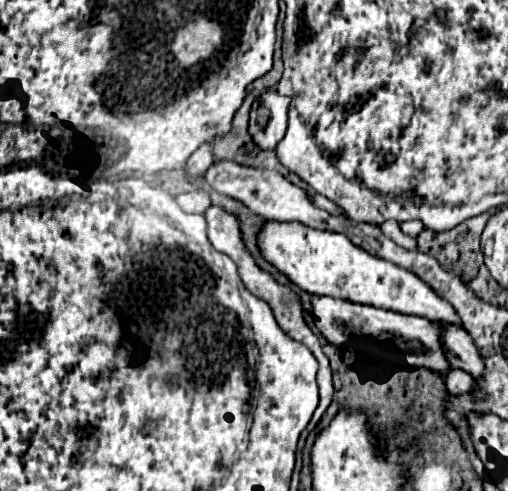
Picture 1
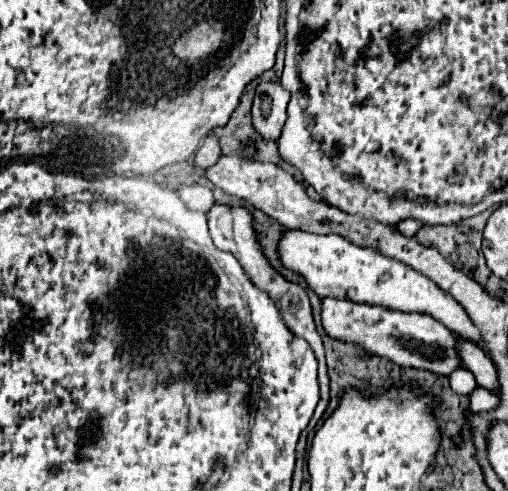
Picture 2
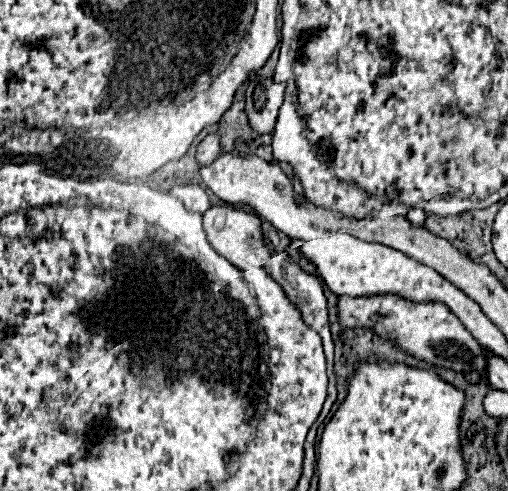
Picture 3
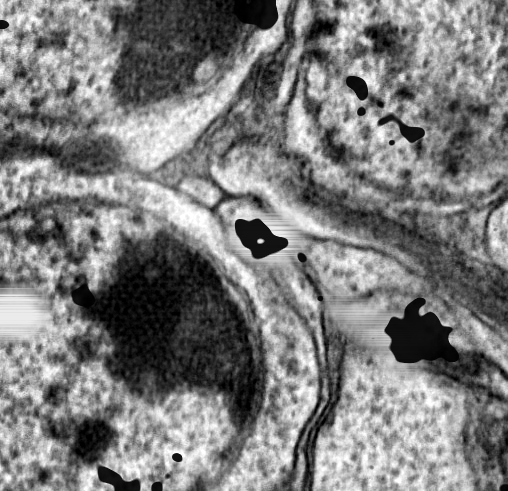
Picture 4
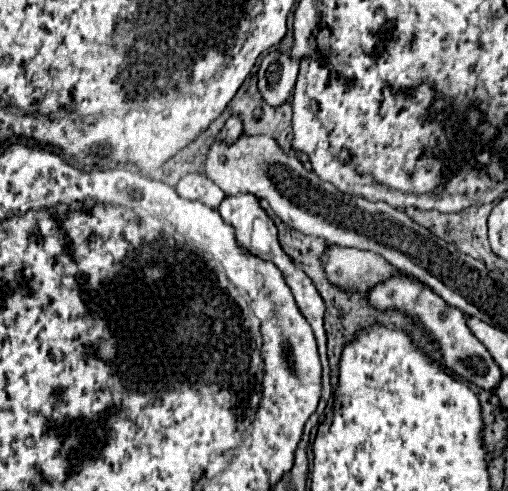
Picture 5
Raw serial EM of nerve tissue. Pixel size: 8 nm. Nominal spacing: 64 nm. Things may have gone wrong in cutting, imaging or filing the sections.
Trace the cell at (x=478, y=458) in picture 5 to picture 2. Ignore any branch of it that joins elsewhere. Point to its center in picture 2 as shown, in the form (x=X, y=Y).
(x=366, y=462)

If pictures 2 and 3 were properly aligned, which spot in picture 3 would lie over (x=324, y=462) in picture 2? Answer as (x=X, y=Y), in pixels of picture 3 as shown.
(x=332, y=458)

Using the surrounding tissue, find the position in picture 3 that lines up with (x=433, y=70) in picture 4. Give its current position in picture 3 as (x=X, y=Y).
(x=425, y=74)

